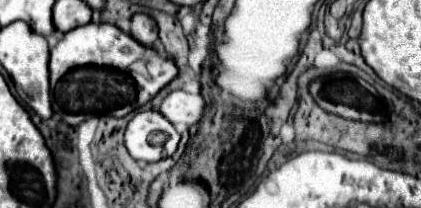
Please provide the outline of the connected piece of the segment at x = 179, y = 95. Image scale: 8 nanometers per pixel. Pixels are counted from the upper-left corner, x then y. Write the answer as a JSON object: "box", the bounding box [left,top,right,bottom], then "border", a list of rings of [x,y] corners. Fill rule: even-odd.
{"box":[161,90,205,126],"border":[[[183,90],[171,92],[161,104],[161,114],[171,124],[193,126],[203,118],[203,110],[205,110],[203,96],[201,94],[187,94]]]}

